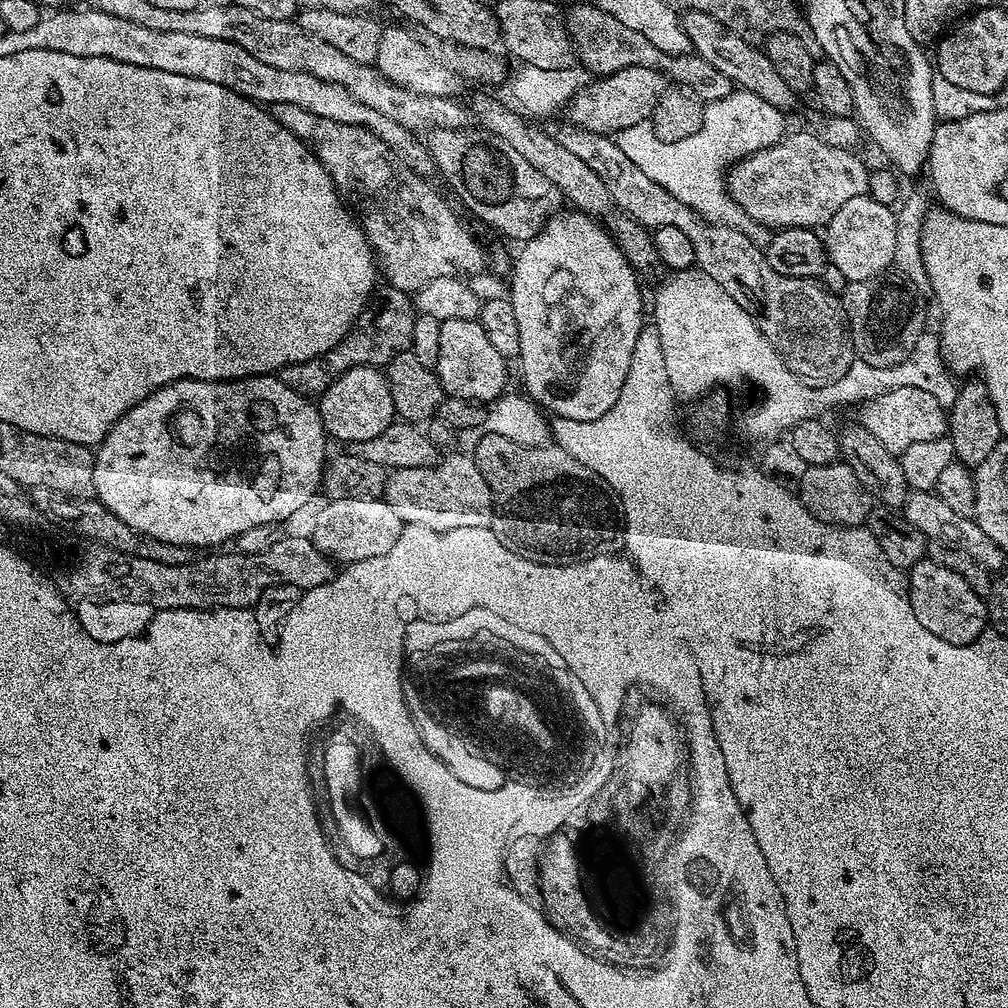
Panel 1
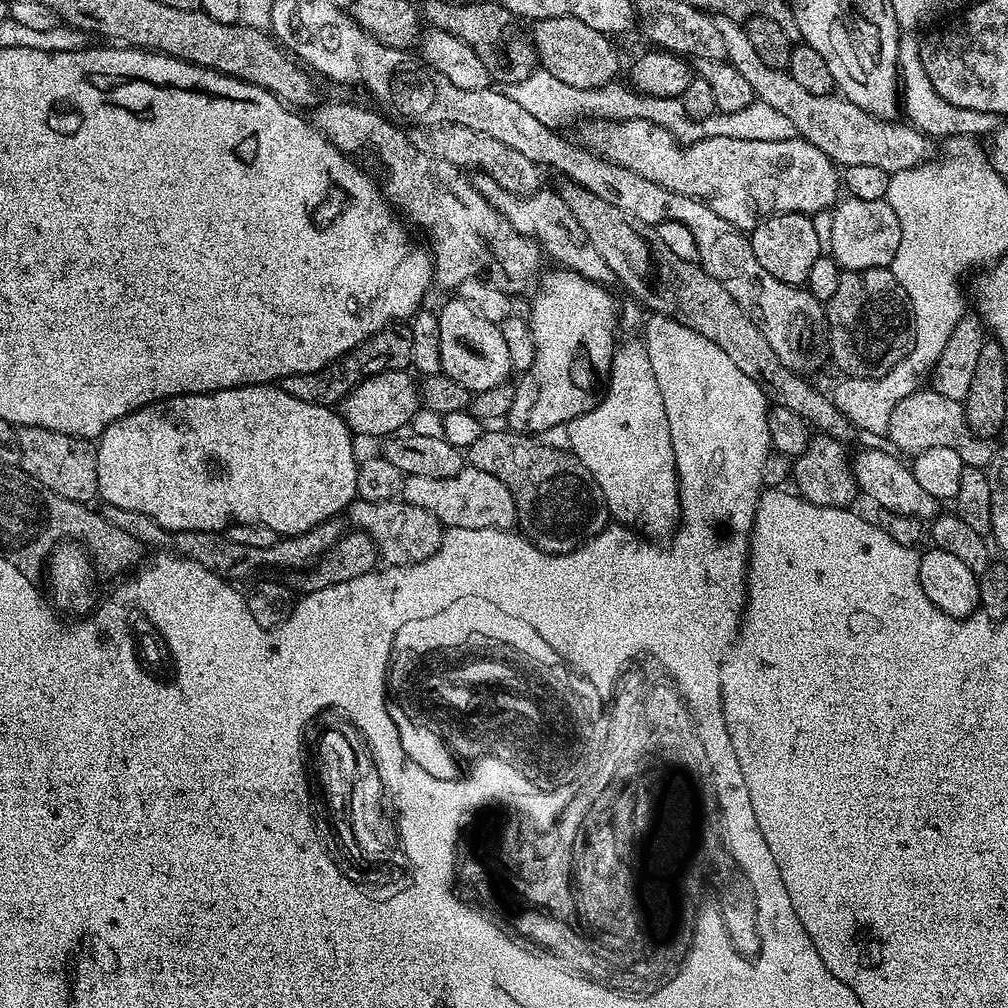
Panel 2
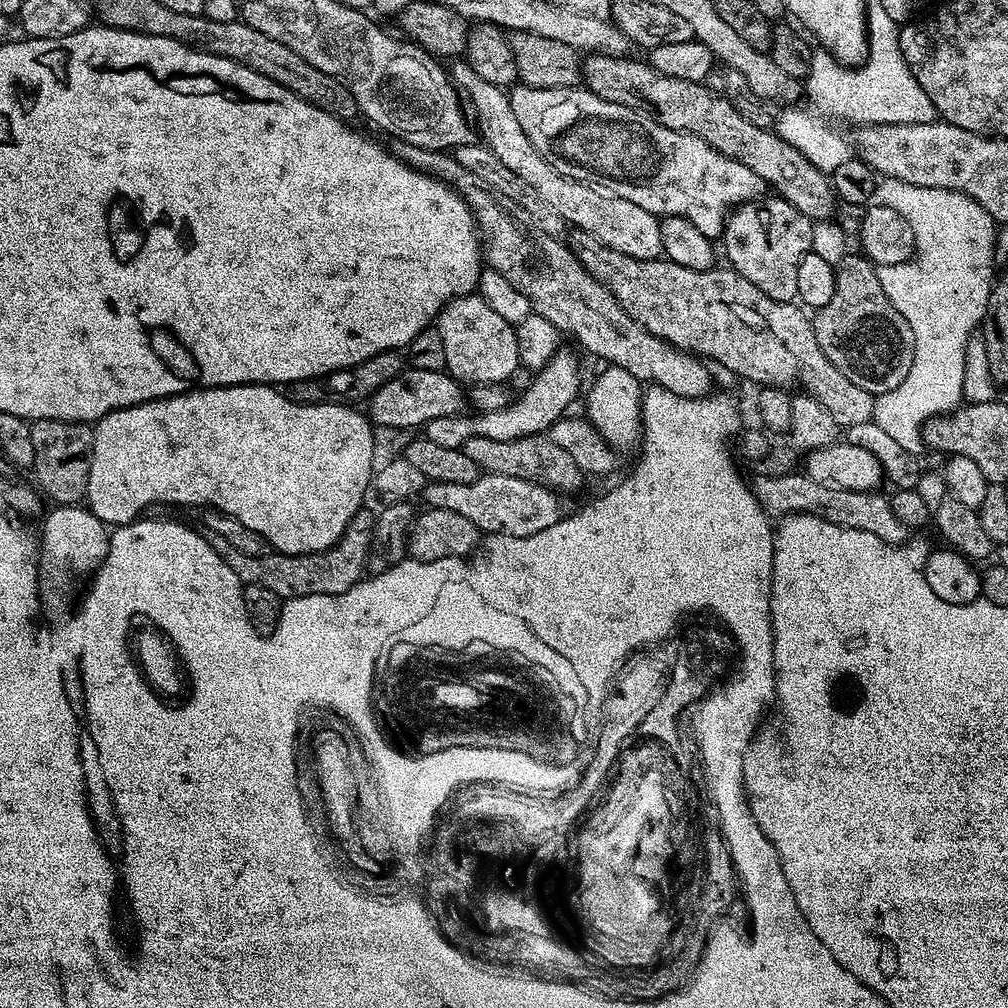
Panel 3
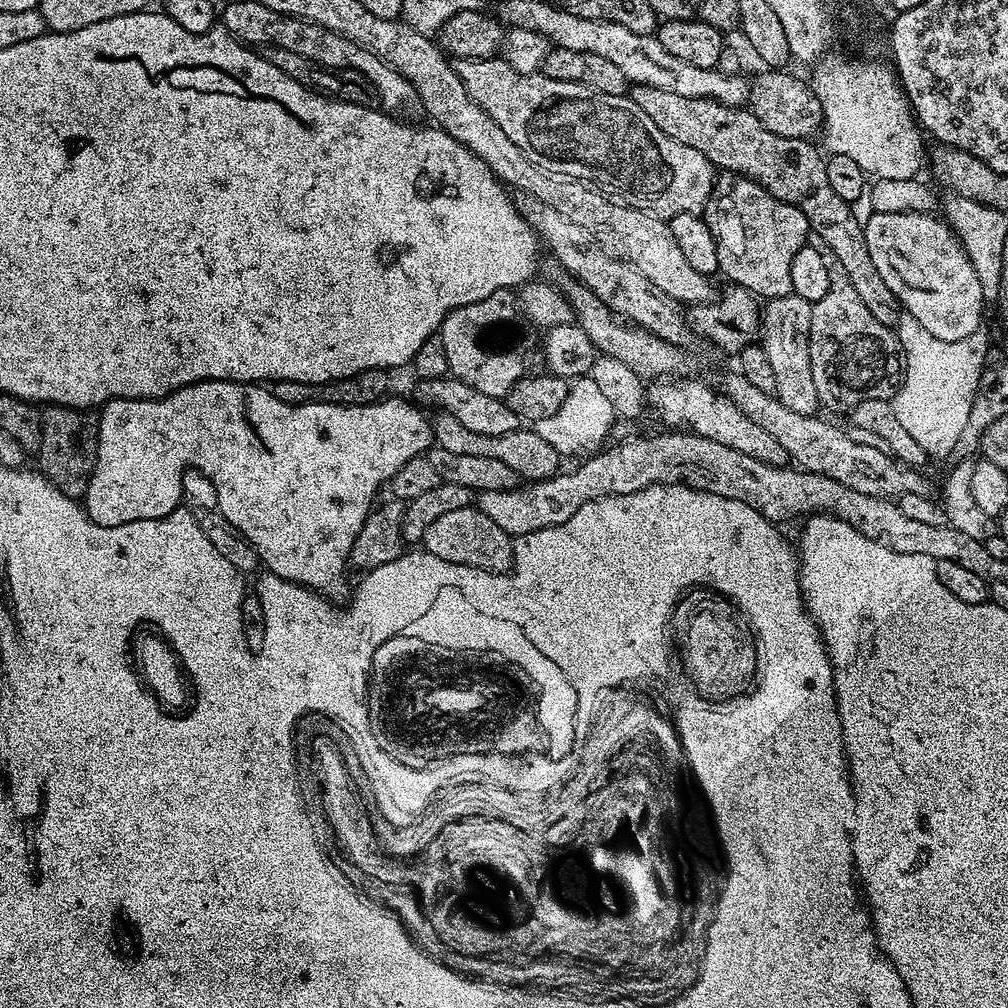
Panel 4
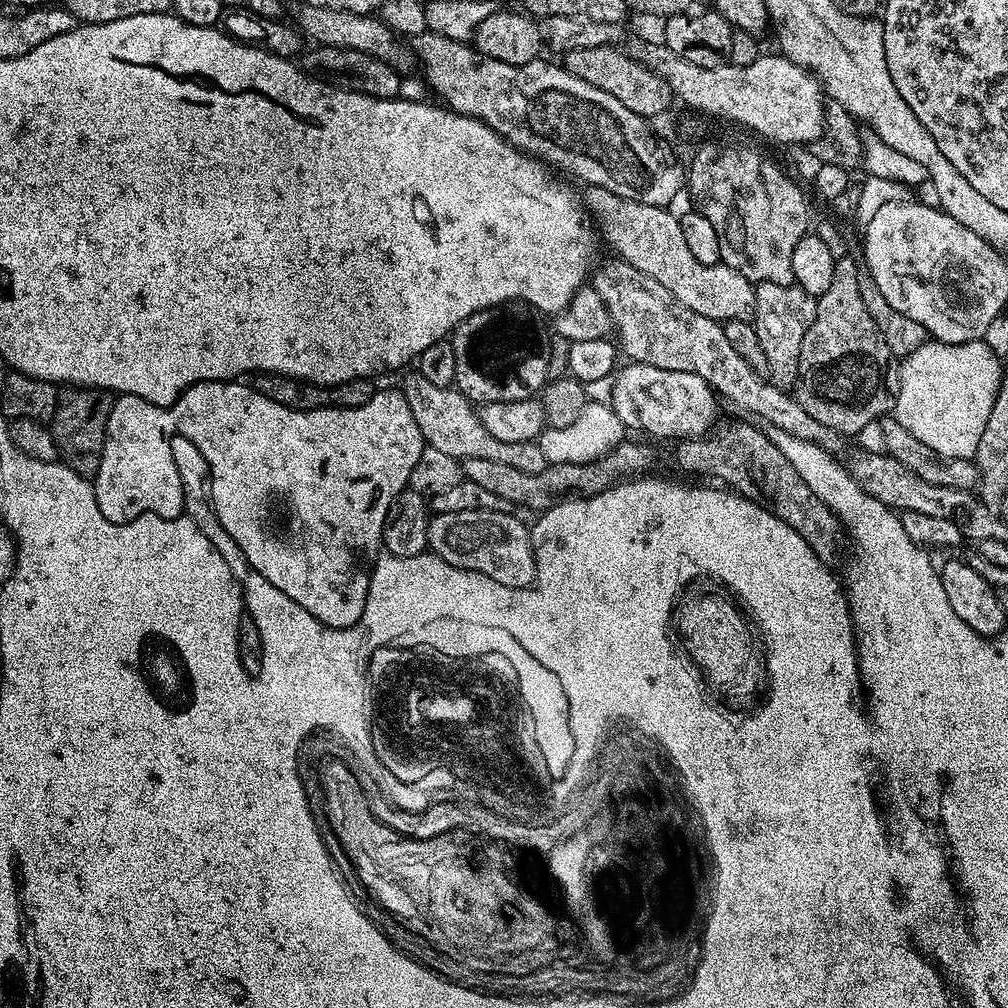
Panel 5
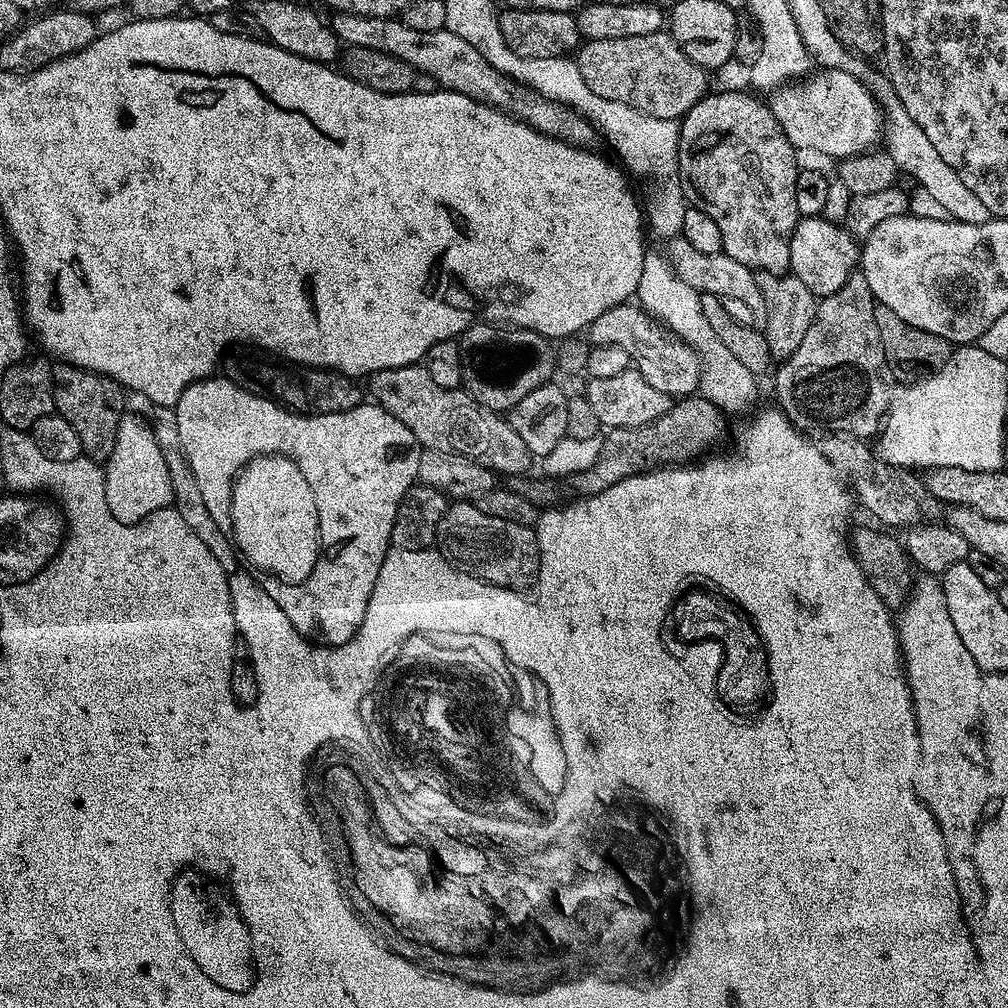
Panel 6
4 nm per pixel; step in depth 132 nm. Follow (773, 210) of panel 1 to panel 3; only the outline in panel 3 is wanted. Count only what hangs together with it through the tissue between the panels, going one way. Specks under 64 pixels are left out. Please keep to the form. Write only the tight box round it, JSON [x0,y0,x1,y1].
[508,84,765,242]

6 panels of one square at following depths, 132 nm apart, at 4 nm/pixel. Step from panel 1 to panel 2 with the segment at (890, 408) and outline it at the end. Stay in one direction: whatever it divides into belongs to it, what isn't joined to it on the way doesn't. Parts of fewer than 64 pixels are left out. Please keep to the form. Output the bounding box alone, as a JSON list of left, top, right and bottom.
[886,390,994,469]

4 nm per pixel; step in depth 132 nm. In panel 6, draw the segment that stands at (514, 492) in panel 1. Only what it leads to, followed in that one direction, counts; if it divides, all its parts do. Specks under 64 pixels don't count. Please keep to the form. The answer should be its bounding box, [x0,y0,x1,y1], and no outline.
[370,364,534,477]

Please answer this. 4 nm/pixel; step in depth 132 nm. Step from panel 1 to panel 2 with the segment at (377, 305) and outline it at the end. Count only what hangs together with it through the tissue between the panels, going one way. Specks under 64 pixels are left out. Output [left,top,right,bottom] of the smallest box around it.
[282,322,412,408]

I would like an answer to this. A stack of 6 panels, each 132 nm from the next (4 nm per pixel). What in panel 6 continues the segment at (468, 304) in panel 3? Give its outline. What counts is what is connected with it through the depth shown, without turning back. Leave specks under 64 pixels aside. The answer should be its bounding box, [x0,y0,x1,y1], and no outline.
[458,322,557,414]

